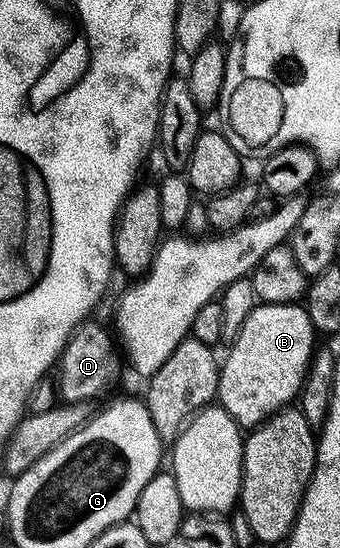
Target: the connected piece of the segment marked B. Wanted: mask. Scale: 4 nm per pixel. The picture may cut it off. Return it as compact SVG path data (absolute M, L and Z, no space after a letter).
M257 303L246 321L239 328L236 338L228 346L229 354L223 357L219 368L219 387L217 401L221 408L235 419L235 423L242 427L256 427L263 424L273 413L286 408L289 401L301 392L301 385L305 382L305 372L309 370L309 361L315 352L315 330L311 319L307 315L304 304L290 303L287 305L266 305Z

